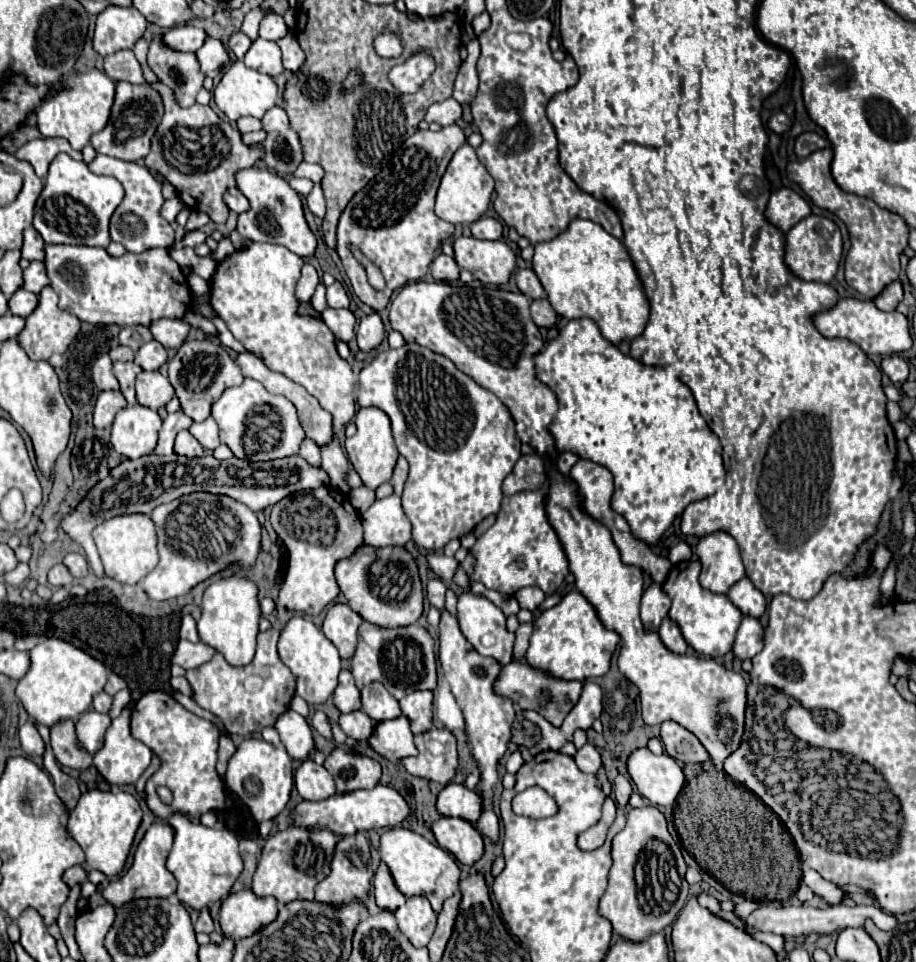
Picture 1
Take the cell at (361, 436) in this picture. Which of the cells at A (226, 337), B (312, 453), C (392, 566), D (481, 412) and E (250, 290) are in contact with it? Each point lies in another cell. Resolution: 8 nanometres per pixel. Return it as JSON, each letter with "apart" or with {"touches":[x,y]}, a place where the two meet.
{"A":"apart","B":"apart","C":"apart","D":{"touches":[389,421]},"E":{"touches":[345,452]}}

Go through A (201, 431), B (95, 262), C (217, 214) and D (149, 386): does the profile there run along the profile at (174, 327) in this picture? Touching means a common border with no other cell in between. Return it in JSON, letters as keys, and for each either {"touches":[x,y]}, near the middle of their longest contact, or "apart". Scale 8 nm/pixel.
{"A":"apart","B":{"touches":[164,317]},"C":"apart","D":"apart"}

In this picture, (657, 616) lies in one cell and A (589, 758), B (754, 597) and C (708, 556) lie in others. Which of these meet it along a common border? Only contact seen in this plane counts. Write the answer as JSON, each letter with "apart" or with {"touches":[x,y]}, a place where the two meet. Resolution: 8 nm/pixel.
{"A":"apart","B":"apart","C":"apart"}

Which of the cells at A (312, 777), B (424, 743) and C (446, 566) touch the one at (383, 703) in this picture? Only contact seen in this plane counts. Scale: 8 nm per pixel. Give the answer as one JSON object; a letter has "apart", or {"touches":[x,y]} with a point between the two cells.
{"A":"apart","B":"apart","C":"apart"}

